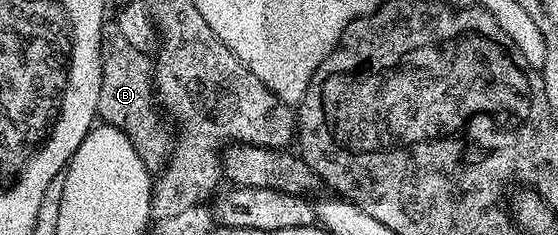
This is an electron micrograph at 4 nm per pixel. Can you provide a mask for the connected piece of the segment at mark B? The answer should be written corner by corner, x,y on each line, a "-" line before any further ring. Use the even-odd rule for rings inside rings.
106,23
101,27
101,86
97,115
105,125
123,131
127,139
131,139
131,147
139,151
139,159
143,159
150,174
162,172
169,164
175,141
157,104
153,87
153,61
131,47
131,43
123,39
123,31
119,31
115,23

